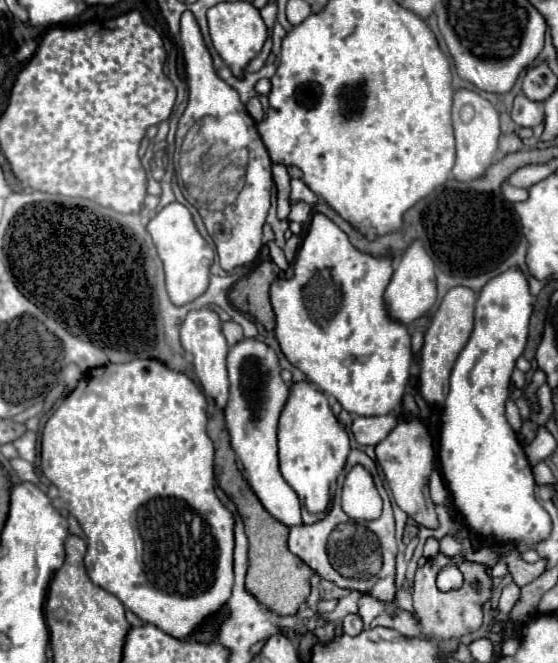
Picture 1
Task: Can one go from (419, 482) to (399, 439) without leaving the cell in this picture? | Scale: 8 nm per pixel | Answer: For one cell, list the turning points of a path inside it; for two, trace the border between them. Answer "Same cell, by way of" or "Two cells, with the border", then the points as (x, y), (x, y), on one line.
Same cell, by way of (409, 465)

